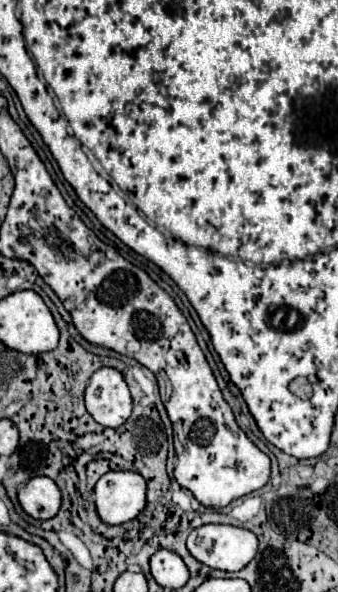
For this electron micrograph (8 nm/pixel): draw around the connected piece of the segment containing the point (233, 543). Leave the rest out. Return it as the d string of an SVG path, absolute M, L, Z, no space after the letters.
M205 524L189 534L187 548L211 568L237 572L257 554L257 536L241 526Z

